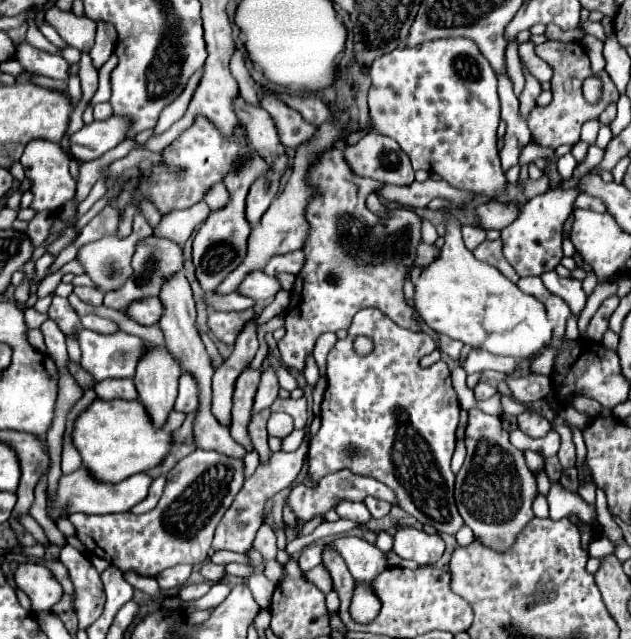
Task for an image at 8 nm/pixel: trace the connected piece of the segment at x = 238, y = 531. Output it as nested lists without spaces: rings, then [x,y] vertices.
[[[310,435],[306,437],[306,441],[294,451],[294,453],[270,453],[270,459],[266,463],[260,463],[256,473],[246,479],[242,491],[236,495],[234,503],[230,505],[230,509],[224,513],[222,521],[218,523],[216,527],[216,533],[214,533],[214,541],[212,541],[212,547],[216,551],[220,549],[228,549],[228,551],[240,551],[240,553],[246,553],[250,547],[252,547],[252,539],[256,535],[256,531],[260,529],[262,525],[262,509],[264,509],[264,503],[274,497],[278,491],[286,489],[292,485],[292,481],[296,479],[296,475],[300,473],[302,465],[304,465],[304,457],[308,453],[308,439]]]

